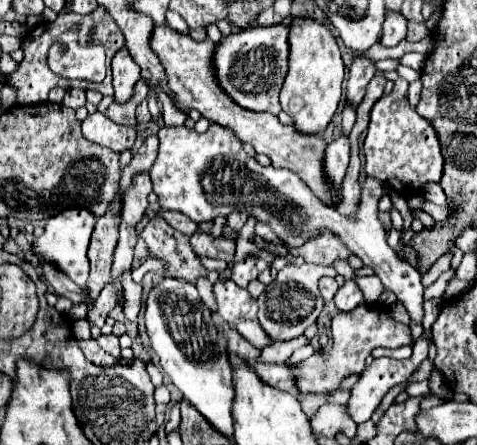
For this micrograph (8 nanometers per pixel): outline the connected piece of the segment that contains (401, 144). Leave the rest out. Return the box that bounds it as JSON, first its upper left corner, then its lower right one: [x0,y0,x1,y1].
[364,77,444,193]

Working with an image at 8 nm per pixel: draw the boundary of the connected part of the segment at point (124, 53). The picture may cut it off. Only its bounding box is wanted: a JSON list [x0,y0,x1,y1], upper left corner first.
[112,49,140,103]

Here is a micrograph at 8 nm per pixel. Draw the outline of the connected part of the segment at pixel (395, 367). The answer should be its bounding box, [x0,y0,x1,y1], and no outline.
[346,333,432,425]

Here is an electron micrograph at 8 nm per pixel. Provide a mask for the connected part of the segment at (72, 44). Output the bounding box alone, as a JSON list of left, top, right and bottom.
[46,27,106,81]

